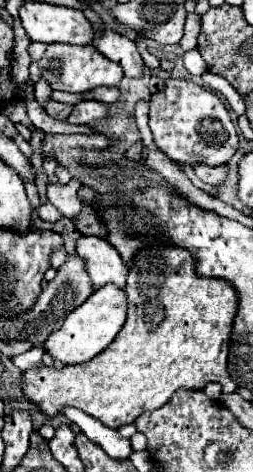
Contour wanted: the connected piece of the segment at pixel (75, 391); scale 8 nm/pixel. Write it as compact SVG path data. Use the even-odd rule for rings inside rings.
M155 247L141 251L141 255L133 259L125 291L129 299L127 321L113 343L89 363L65 365L63 369L41 367L25 371L21 389L27 401L35 403L47 417L57 417L65 407L77 407L103 425L117 429L133 423L143 411L163 407L181 387L203 389L207 383L219 381L223 393L237 389L227 373L229 331L233 327L233 315L237 313L237 295L233 287L221 279L201 279L193 275L193 255L189 255L189 251L181 251L181 247Z

